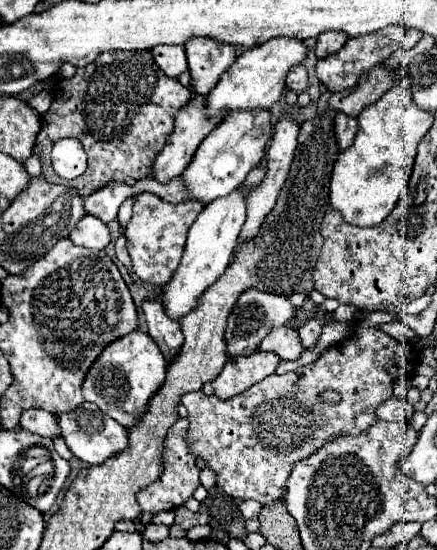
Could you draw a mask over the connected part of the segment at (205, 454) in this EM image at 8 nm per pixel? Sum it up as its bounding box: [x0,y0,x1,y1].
[182,327,412,505]

